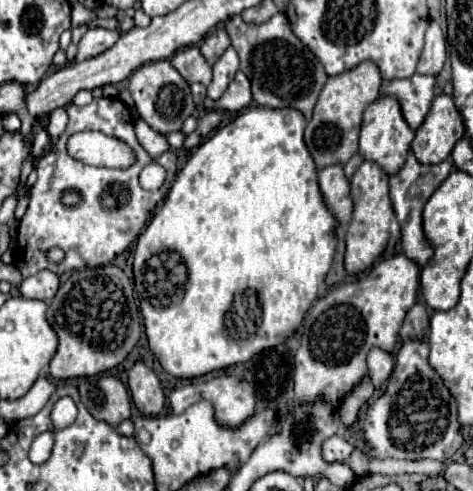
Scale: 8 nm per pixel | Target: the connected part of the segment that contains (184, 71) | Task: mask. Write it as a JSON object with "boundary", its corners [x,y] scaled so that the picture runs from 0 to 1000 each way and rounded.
{"boundary":[[[402,94],[402,98],[389,98],[389,102],[376,102],[364,118],[359,118],[359,130],[376,143],[376,151],[410,171],[410,167],[423,167],[431,175],[440,175],[448,167],[448,138],[444,130],[431,122],[431,114],[423,110],[423,102],[414,94]]]}

